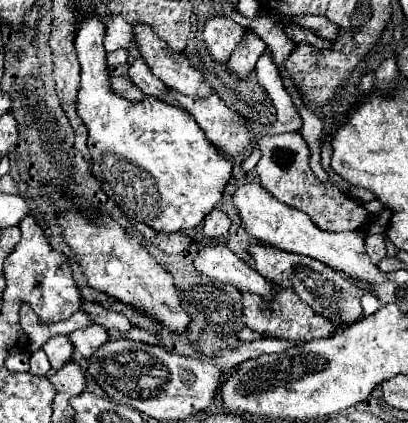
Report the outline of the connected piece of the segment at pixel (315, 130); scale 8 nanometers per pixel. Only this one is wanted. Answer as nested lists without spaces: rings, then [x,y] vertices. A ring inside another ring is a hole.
[[[285,79],[283,85],[290,95],[294,107],[296,107],[298,113],[303,120],[303,126],[300,133],[304,140],[307,142],[310,149],[310,167],[314,172],[315,176],[323,183],[329,180],[328,174],[321,166],[320,153],[321,153],[321,141],[320,135],[323,130],[323,122],[309,109],[307,108],[302,100],[298,89],[294,87],[292,81]]]

